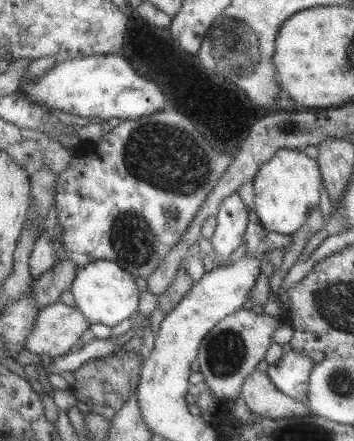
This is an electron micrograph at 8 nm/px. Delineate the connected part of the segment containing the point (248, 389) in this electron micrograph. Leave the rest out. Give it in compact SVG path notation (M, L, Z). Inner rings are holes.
M257 368L243 380L239 398L243 402L247 413L254 412L259 417L262 417L263 415L266 418L282 418L311 414L309 408L307 408L307 403L298 403L298 401L294 401L294 399L290 399L290 397L286 397L286 395L280 393L280 391L278 391L278 389L270 382L266 371L261 372L261 370L258 370Z

